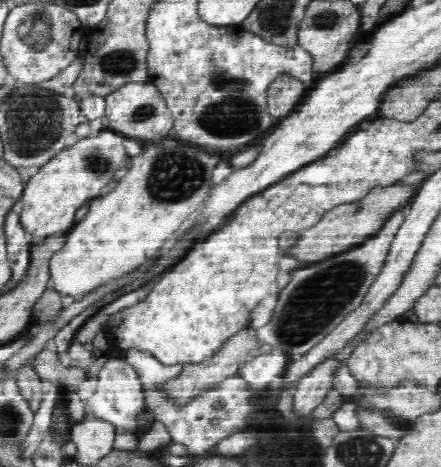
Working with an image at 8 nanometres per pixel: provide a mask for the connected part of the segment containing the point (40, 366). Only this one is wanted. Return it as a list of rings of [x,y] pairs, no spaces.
[[[52,346],[34,356],[32,367],[41,381],[69,384],[77,388],[79,382],[83,382],[85,378],[88,380],[88,374],[82,368],[68,365]]]

